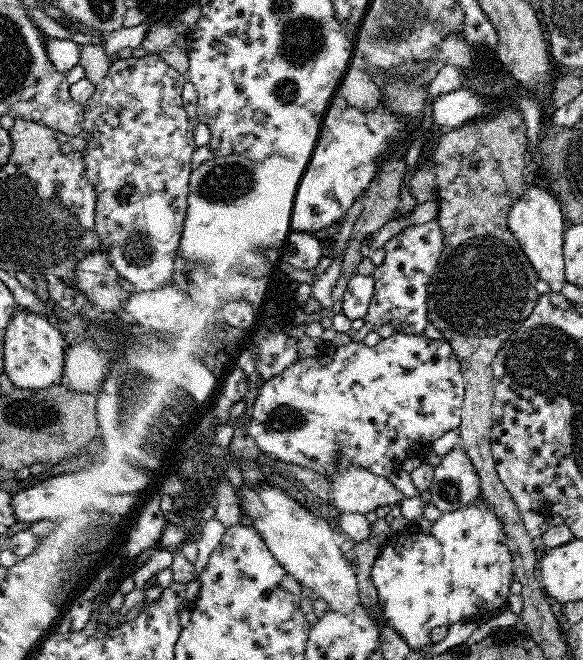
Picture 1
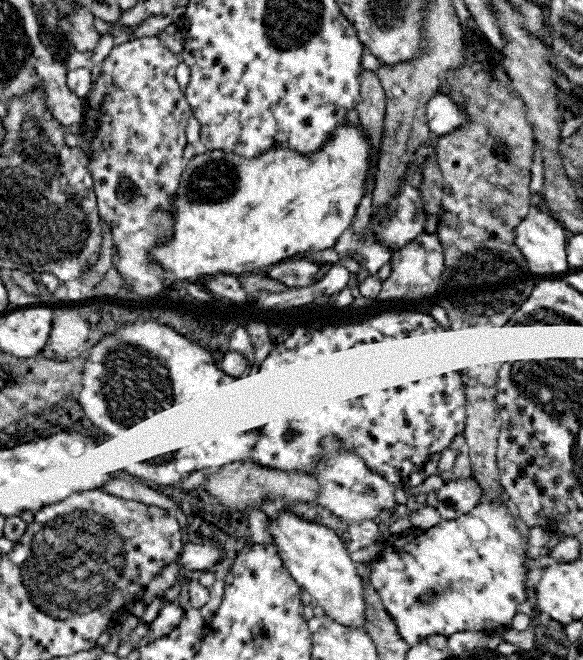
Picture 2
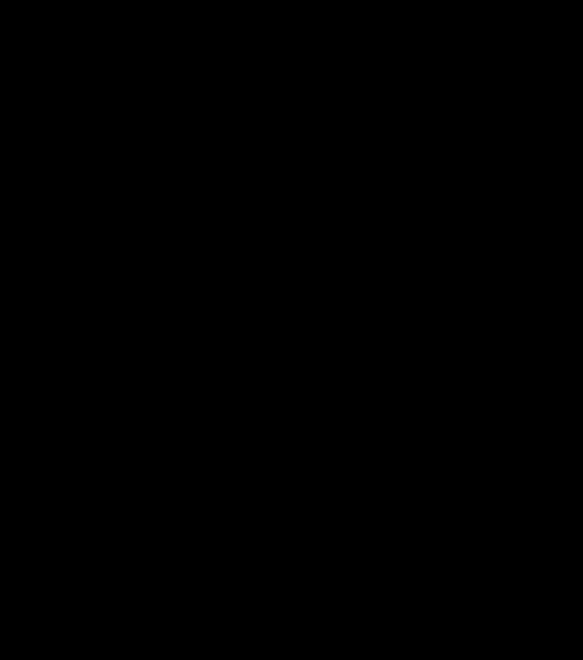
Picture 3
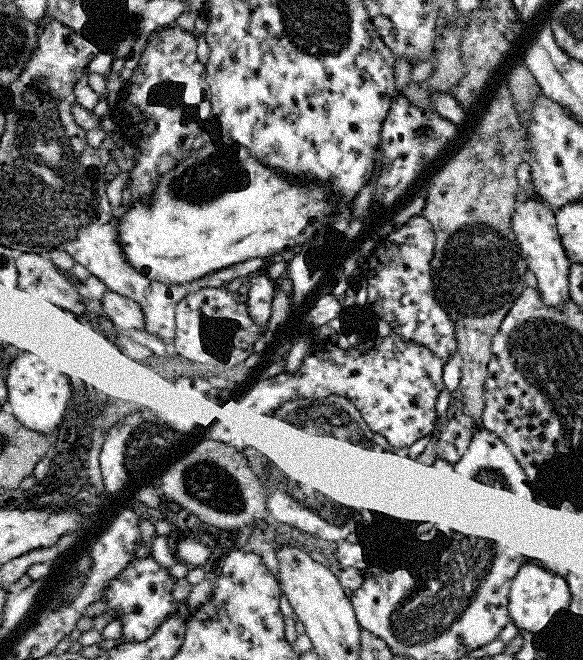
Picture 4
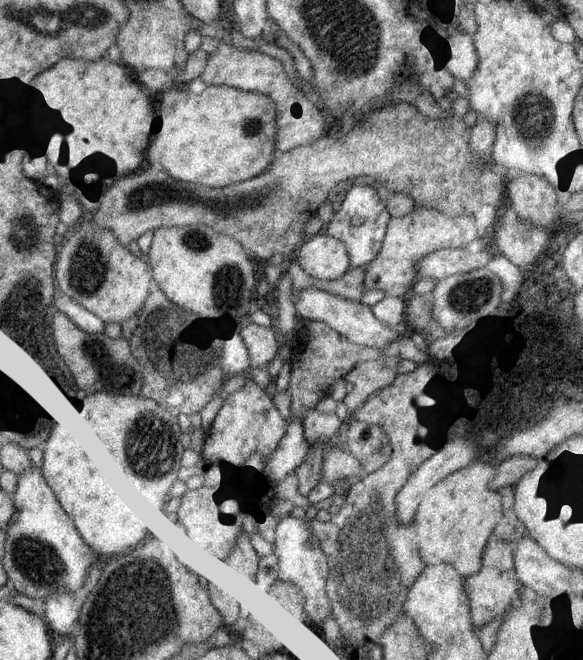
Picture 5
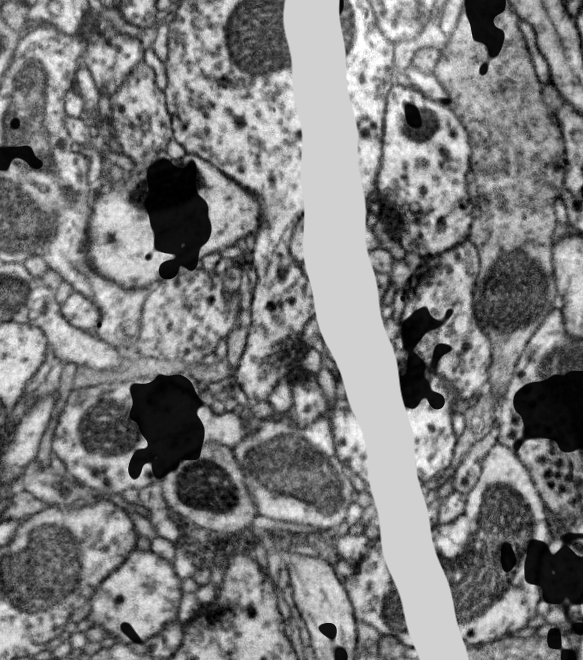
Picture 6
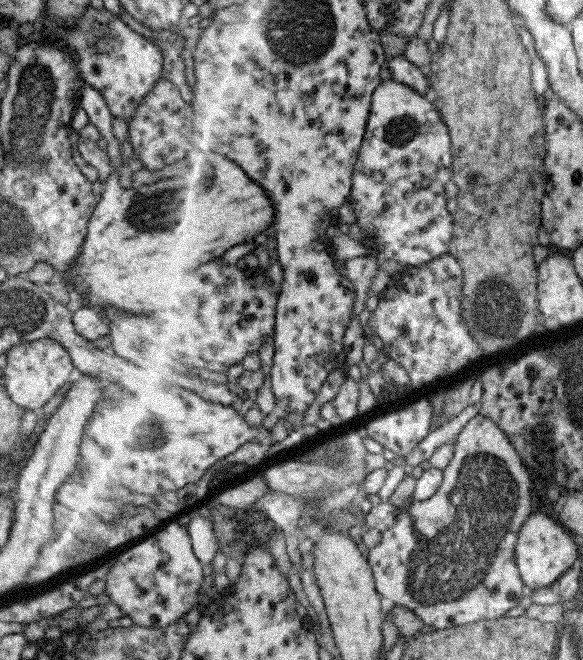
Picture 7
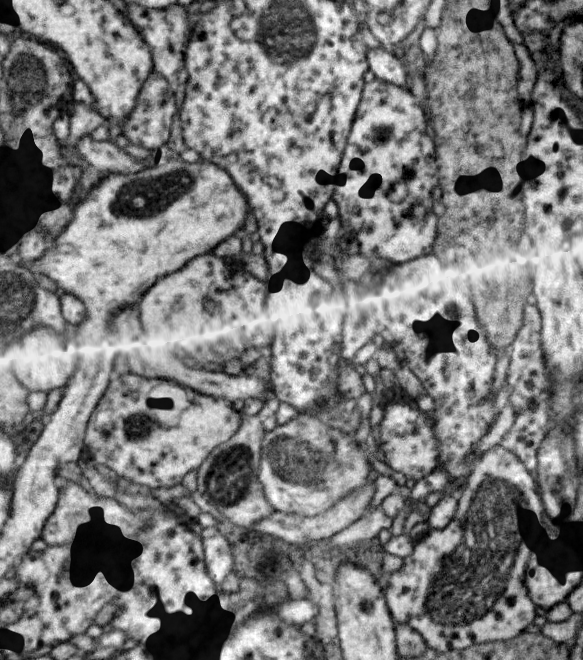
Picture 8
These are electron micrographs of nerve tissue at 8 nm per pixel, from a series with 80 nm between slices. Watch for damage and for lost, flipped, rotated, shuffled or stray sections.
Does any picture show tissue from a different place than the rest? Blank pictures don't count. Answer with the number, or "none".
5

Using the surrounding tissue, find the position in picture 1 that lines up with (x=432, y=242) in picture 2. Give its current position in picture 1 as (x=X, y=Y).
(x=429, y=230)

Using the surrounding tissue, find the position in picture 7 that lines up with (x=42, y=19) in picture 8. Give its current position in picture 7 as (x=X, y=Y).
(x=49, y=28)

